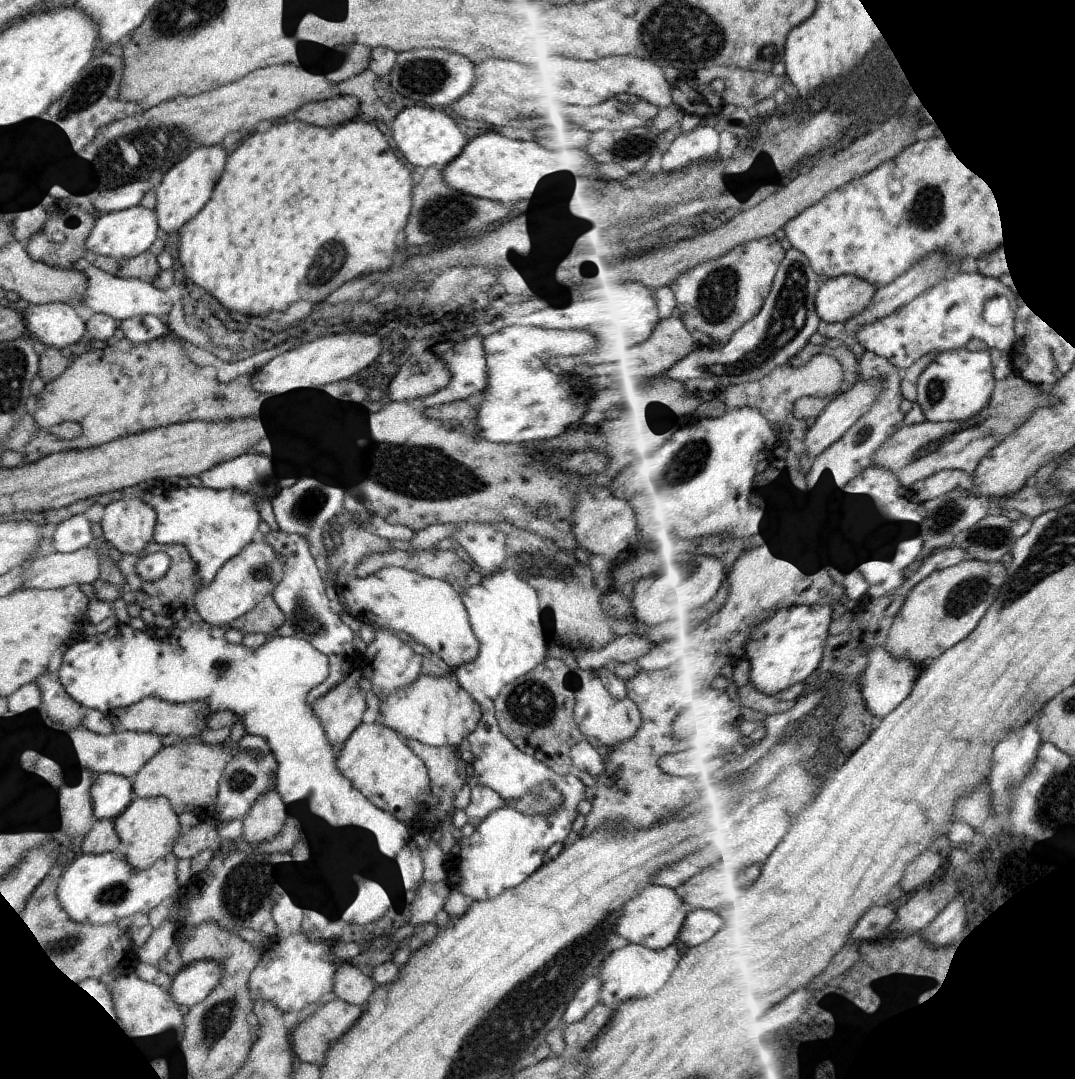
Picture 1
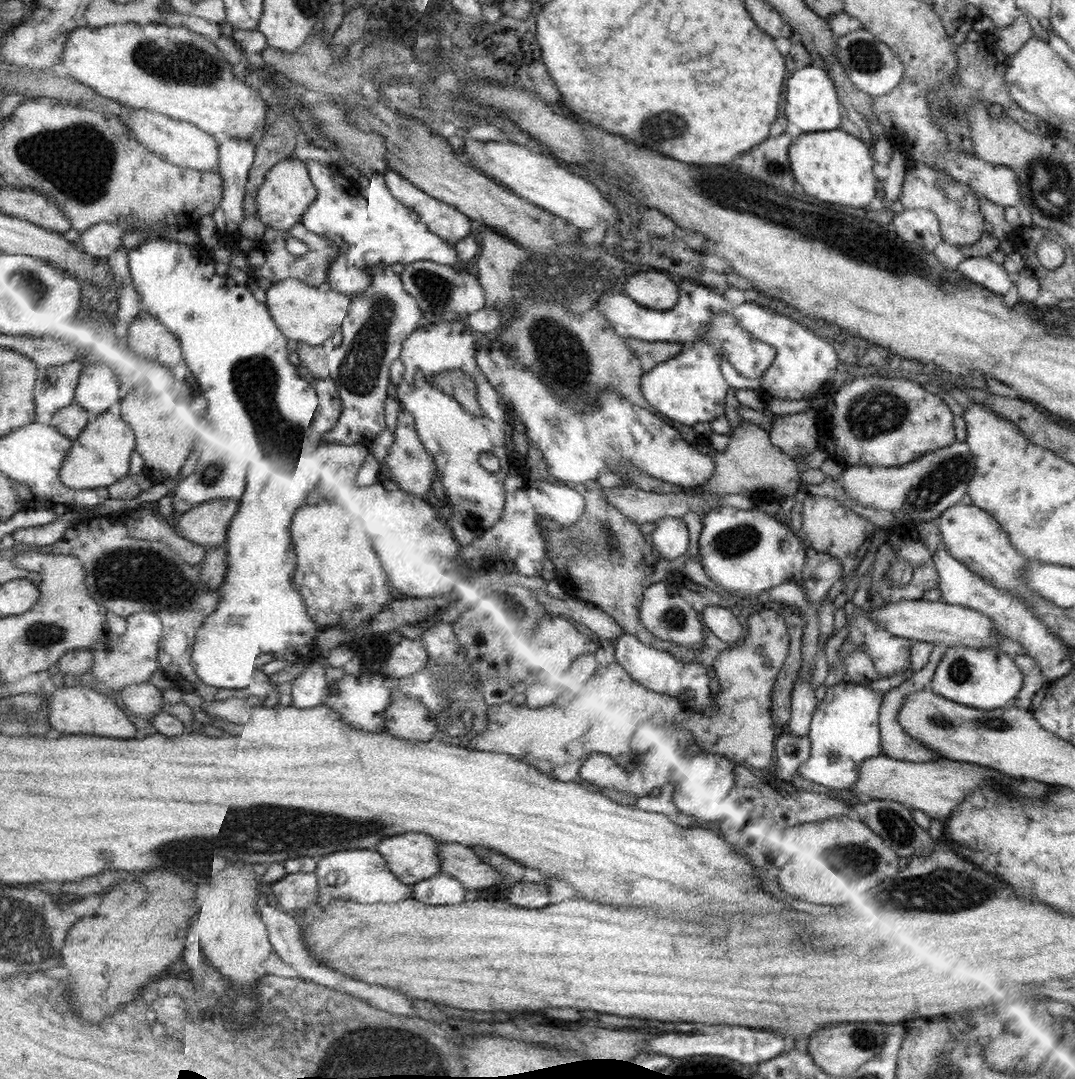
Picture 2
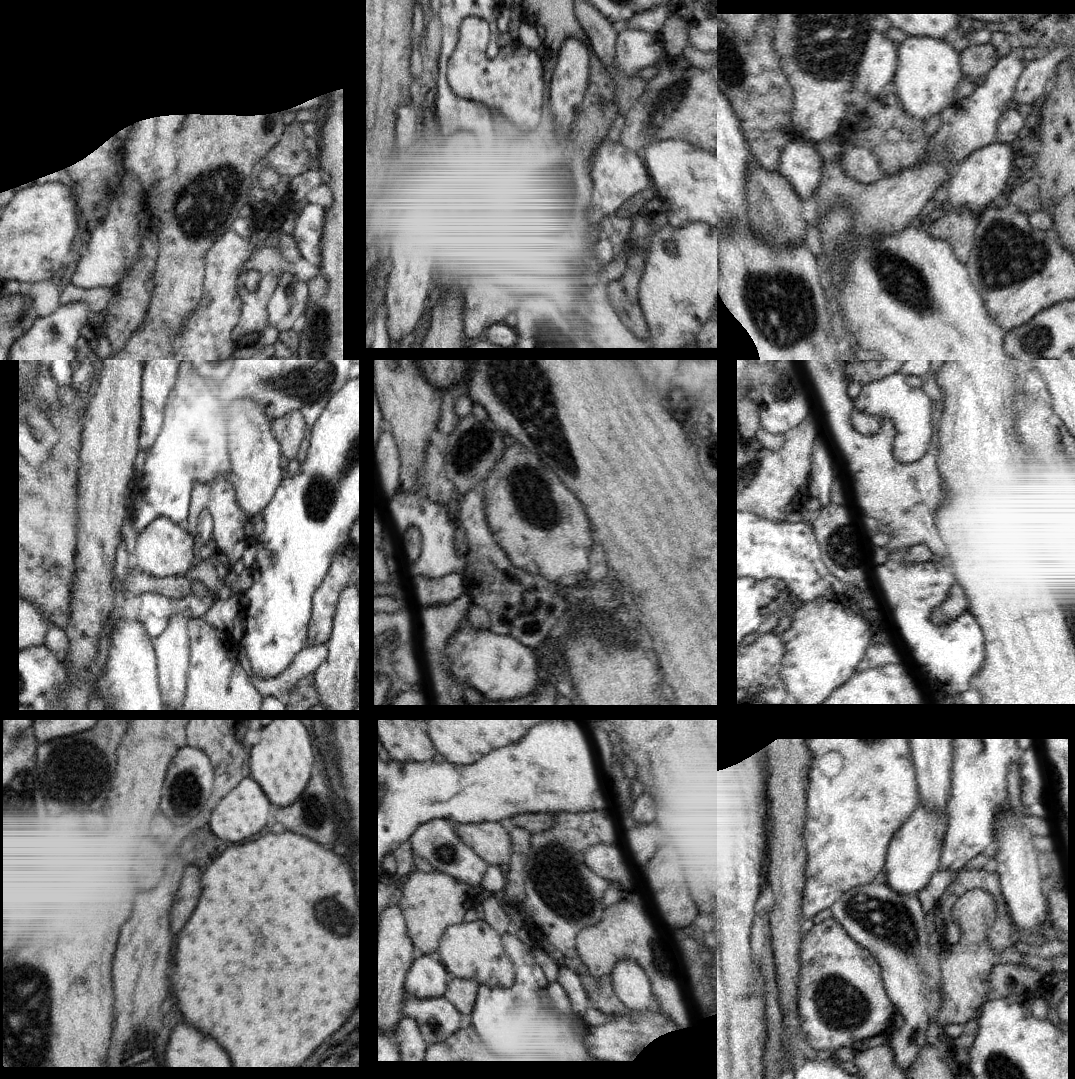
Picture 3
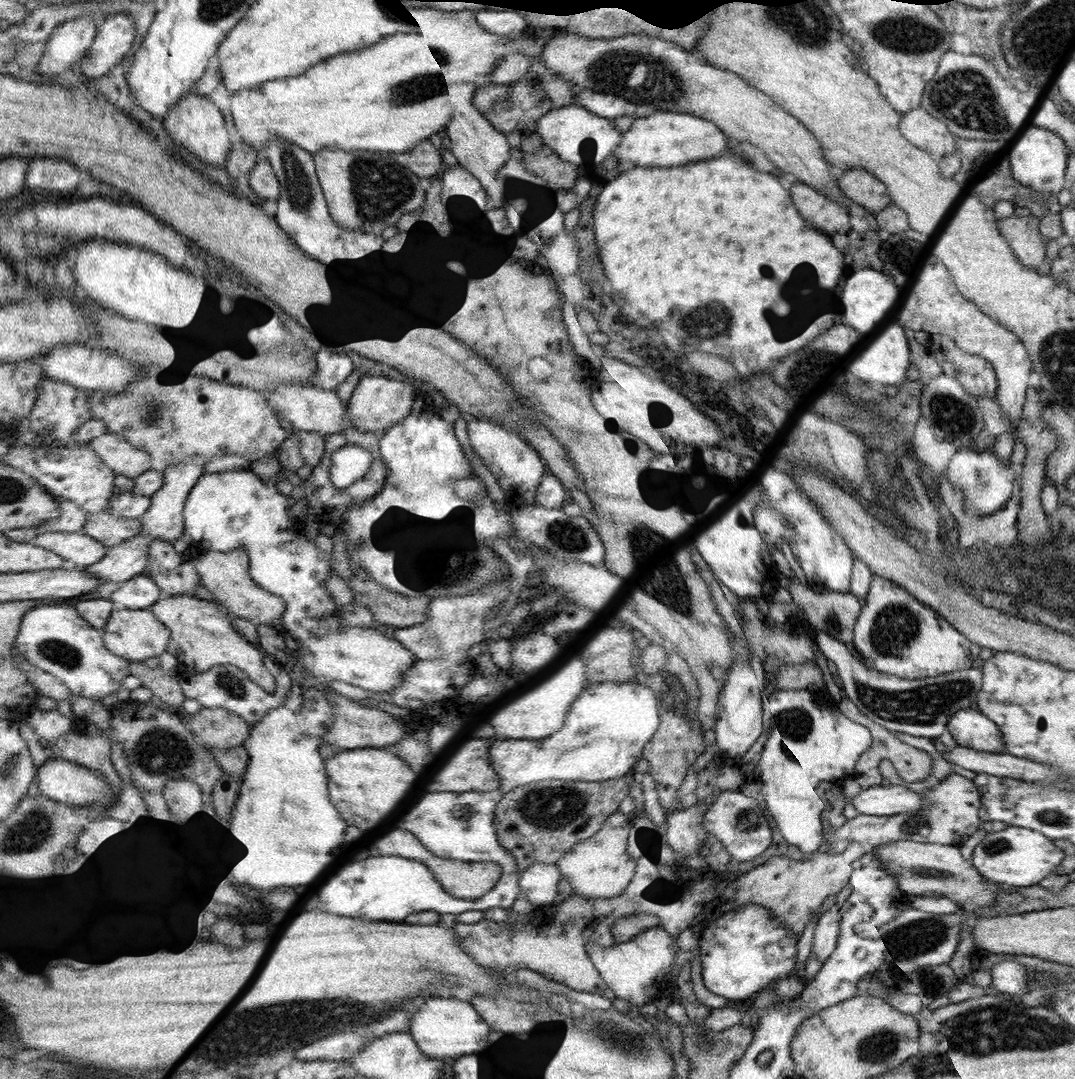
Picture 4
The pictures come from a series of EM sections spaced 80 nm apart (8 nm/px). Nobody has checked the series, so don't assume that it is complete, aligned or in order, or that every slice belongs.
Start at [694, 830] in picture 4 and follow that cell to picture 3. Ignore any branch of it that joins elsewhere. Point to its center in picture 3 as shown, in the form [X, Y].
[820, 488]

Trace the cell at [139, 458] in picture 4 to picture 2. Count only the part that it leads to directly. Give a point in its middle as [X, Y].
[31, 205]

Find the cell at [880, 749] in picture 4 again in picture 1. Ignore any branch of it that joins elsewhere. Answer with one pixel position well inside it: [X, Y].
[822, 376]

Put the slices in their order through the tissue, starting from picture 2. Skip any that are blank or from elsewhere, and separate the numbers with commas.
2, 3, 1, 4

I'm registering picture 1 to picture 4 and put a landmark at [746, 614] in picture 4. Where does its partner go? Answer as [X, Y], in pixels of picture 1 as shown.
[571, 446]

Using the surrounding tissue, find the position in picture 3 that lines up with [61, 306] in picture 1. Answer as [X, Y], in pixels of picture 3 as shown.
[972, 157]

